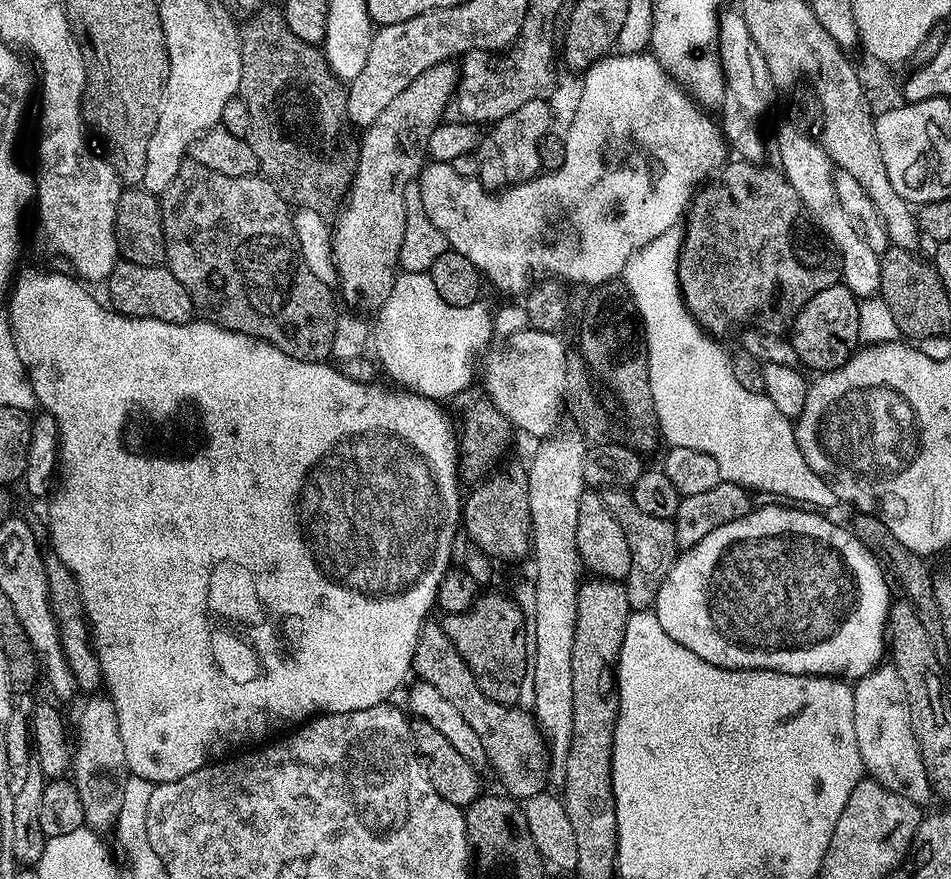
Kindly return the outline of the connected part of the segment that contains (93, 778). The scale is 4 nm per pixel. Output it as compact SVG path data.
M91 695L78 720L78 740L74 742L72 781L82 801L85 825L95 831L111 829L120 815L126 774L125 747L118 731L118 716L111 697Z

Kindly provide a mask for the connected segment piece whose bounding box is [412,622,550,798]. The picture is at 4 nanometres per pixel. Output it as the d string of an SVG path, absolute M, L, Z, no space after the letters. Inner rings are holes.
M425 623L420 632L420 641L414 650L412 659L412 672L415 675L420 675L417 677L423 683L434 686L434 690L438 690L438 694L442 694L442 698L446 698L450 702L450 706L456 707L458 714L462 714L462 718L466 718L466 722L470 722L470 730L474 730L474 734L478 734L478 739L482 741L487 767L490 766L496 771L497 778L504 783L503 791L507 795L513 798L527 798L545 791L544 775L549 775L550 757L548 745L544 742L544 736L536 723L535 715L531 711L524 711L517 706L499 704L486 698L486 694L482 694L482 690L477 686L470 666L466 666L466 662L458 654L454 642L450 642L450 638L444 633L444 629L439 623L432 623Z

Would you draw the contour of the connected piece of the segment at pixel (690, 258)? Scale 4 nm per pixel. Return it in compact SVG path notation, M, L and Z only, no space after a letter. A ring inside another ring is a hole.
M743 158L733 161L733 164L725 163L714 178L695 193L686 213L680 258L676 261L680 295L697 324L709 334L716 334L720 320L727 316L742 322L741 325L759 328L761 332L780 334L791 329L792 321L806 302L841 279L840 254L816 227L802 198L798 198L794 186L790 186L779 167L763 168L763 163Z

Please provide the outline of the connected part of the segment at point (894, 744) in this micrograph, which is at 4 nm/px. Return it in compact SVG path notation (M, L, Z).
M881 666L879 668L875 668L875 670L870 674L866 674L860 680L855 681L854 687L852 688L852 697L854 698L854 738L858 738L858 754L862 754L865 773L867 773L871 779L878 781L882 786L886 786L890 790L894 790L898 794L902 794L906 798L910 798L916 804L921 806L927 805L927 800L930 798L933 799L934 796L932 783L928 781L926 766L922 766L922 754L918 750L918 742L914 738L914 730L910 730L910 706L908 705L908 699L906 698L906 686L902 682L902 678L898 674L896 667Z

